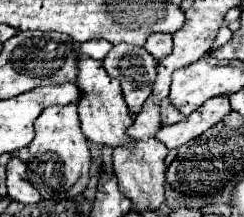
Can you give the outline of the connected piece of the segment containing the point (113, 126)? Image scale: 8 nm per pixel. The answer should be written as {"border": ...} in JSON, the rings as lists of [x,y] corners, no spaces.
{"border":[[[77,51],[77,87],[81,91],[81,103],[79,103],[79,119],[81,129],[87,139],[91,139],[97,145],[109,145],[109,147],[133,148],[133,140],[126,134],[126,130],[133,124],[133,118],[121,95],[121,85],[117,79],[109,77],[101,61],[89,59],[81,51]]]}

